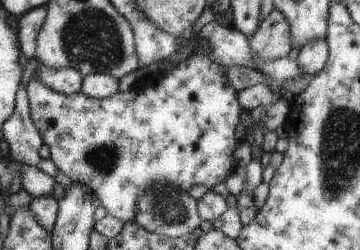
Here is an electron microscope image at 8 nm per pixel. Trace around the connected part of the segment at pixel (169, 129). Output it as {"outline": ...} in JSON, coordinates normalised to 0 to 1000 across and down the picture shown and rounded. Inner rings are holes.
{"outline":[[[569,160],[542,176],[536,208],[497,228],[492,236],[492,264],[469,296],[439,292],[419,312],[378,328],[358,364],[325,368],[306,388],[283,396],[236,384],[225,364],[194,380],[153,368],[131,352],[114,324],[97,316],[92,292],[72,344],[83,468],[117,564],[133,584],[139,636],[161,688],[181,696],[203,732],[219,728],[242,740],[256,776],[275,792],[297,860],[314,864],[317,876],[333,880],[339,892],[369,888],[381,848],[383,784],[394,780],[403,764],[419,760],[425,748],[464,744],[522,764],[528,744],[542,744],[542,736],[564,736],[575,756],[583,756],[603,728],[614,728],[625,712],[625,696],[636,696],[636,680],[647,664],[647,600],[658,584],[647,520],[653,520],[653,496],[664,480],[664,416],[658,416],[658,392],[653,392],[653,360],[636,344],[636,328],[631,328],[625,300],[619,300],[625,268],[597,256],[597,244],[583,236],[583,188],[572,176]]]}

